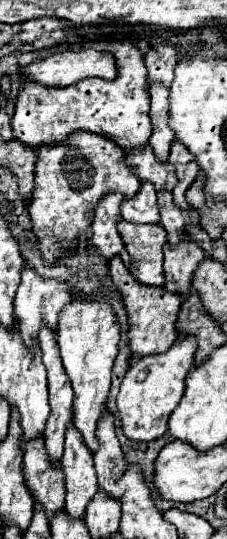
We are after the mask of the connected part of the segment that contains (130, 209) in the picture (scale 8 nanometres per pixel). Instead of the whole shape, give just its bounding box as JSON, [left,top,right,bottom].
[121,182,159,224]

